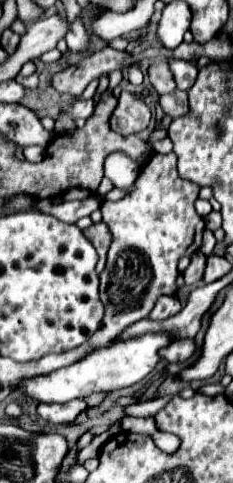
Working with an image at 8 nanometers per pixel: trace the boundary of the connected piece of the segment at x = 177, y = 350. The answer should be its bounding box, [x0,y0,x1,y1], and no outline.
[160,339,196,363]

